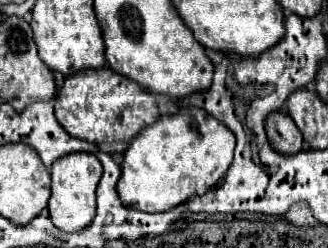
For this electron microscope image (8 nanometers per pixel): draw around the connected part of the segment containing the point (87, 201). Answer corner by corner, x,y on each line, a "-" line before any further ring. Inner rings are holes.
75,152
57,160
51,168
51,198
49,198
49,216
53,224
63,232
77,232
89,226
95,218
95,190
101,180
103,166
101,162
87,152

